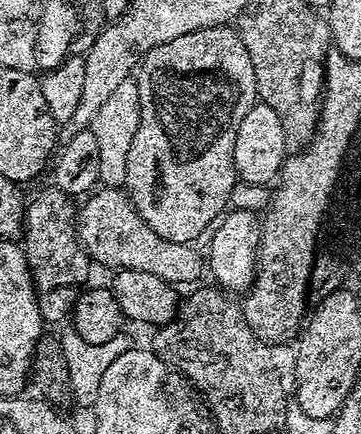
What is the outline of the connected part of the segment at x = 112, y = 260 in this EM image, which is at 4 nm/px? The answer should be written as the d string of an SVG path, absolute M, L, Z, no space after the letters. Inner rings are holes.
M103 186L101 189L95 190L83 203L86 204L83 207L81 204L76 211L78 240L81 241L82 248L95 264L103 263L106 267L114 267L113 269L124 271L152 273L156 277L173 284L183 284L186 281L196 281L203 278L203 252L201 255L194 243L177 243L160 237L154 229L147 225L144 217L140 217L140 213L131 205L130 197L125 190Z

